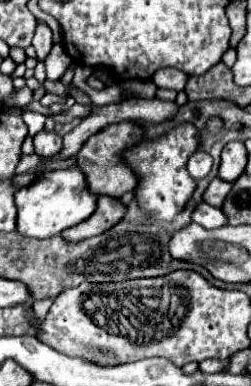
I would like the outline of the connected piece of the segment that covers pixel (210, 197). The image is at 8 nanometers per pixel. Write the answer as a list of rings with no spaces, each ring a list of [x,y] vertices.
[[[218,177],[212,179],[212,183],[208,185],[206,193],[204,193],[204,201],[214,205],[214,207],[220,207],[224,203],[224,197],[228,195],[228,189],[232,189],[232,183],[228,181],[220,181]]]

